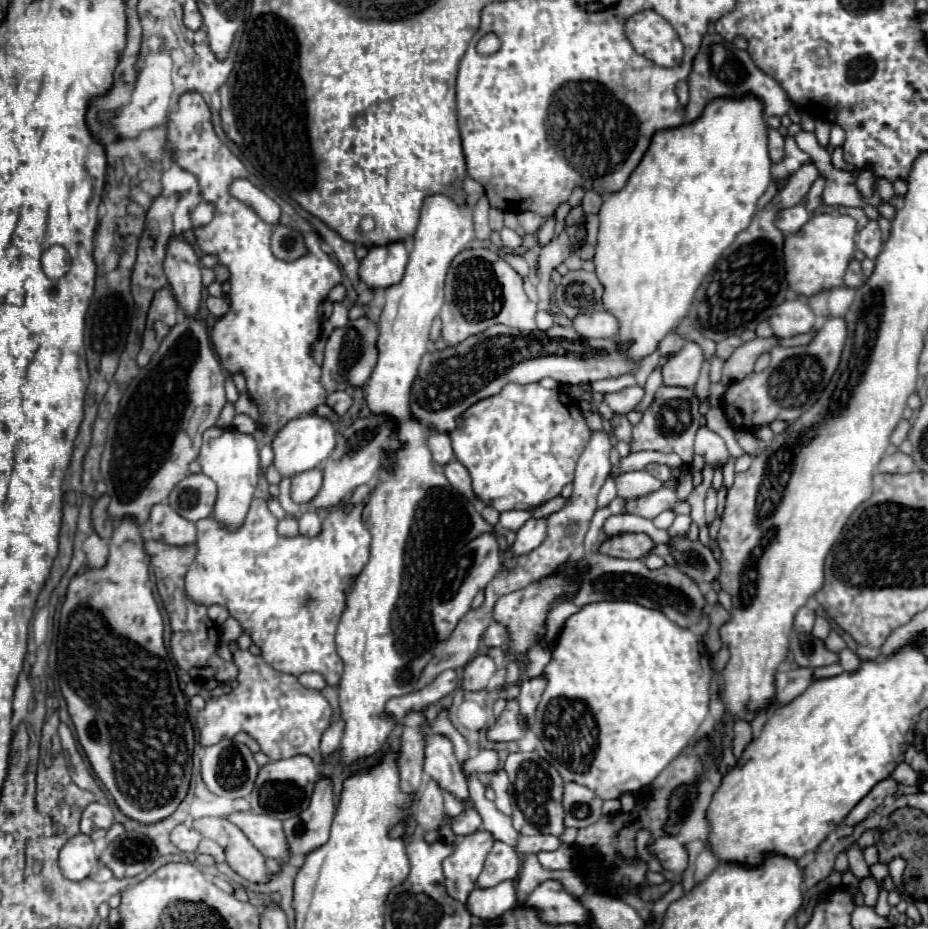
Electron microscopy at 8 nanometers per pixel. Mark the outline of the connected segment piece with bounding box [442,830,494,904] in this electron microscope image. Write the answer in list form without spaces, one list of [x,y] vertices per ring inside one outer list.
[[[478,830],[474,834],[462,836],[454,854],[444,860],[442,868],[446,878],[446,890],[454,900],[466,904],[470,892],[476,888],[476,880],[482,872],[482,864],[492,844],[492,836],[488,832]]]

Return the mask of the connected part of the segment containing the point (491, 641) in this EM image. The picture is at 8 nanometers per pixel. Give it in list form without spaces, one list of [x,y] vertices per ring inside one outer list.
[[[496,622],[490,624],[490,628],[484,634],[484,644],[488,648],[494,648],[494,646],[502,646],[504,642],[506,642],[506,630],[504,630],[504,626],[500,626]]]

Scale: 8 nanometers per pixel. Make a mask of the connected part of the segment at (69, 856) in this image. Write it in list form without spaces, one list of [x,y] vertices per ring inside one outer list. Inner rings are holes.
[[[86,834],[72,836],[60,850],[60,870],[70,880],[84,880],[96,866],[94,842]]]

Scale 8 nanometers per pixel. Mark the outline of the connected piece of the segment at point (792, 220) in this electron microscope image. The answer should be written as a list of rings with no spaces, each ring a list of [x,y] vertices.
[[[798,204],[798,206],[794,206],[794,208],[784,208],[784,210],[780,210],[778,216],[776,216],[776,226],[778,226],[784,234],[796,234],[796,232],[808,222],[808,218],[810,218],[808,210],[806,210],[802,204]]]

